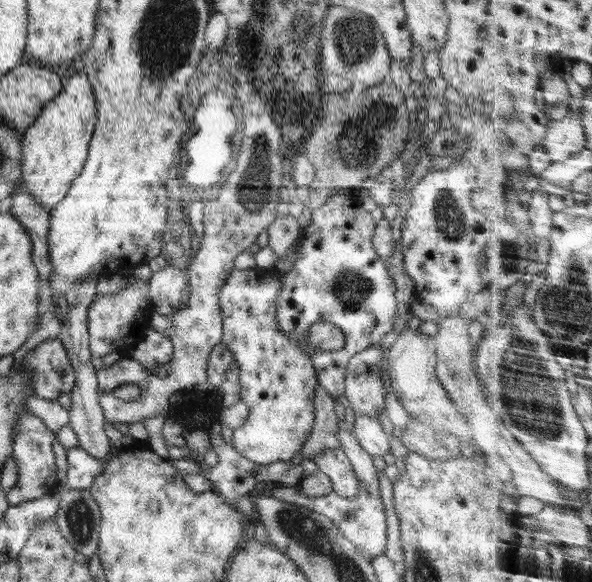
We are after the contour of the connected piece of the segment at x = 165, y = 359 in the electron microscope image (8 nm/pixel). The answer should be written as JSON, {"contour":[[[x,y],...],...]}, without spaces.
{"contour":[[[148,328],[142,341],[137,342],[130,357],[140,362],[146,373],[155,373],[158,365],[167,366],[172,361],[173,343],[162,332]]]}

